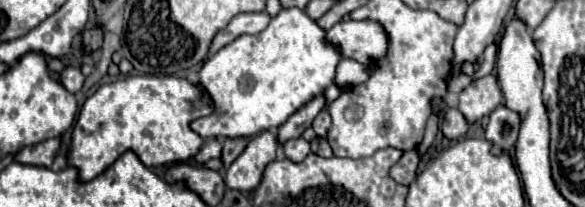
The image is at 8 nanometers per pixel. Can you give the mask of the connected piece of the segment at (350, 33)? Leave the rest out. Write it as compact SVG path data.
M342 20L328 30L328 40L340 48L344 58L354 58L366 66L388 52L388 34L380 22L372 20Z

